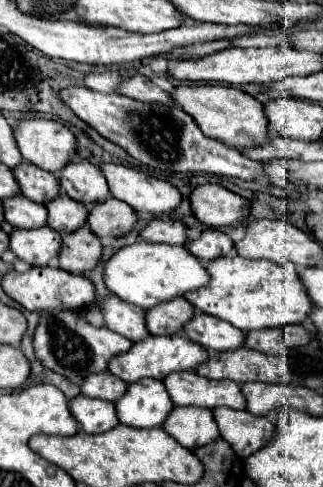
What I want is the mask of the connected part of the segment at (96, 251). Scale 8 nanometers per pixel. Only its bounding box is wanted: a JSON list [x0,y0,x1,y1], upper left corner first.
[59,228,103,274]

